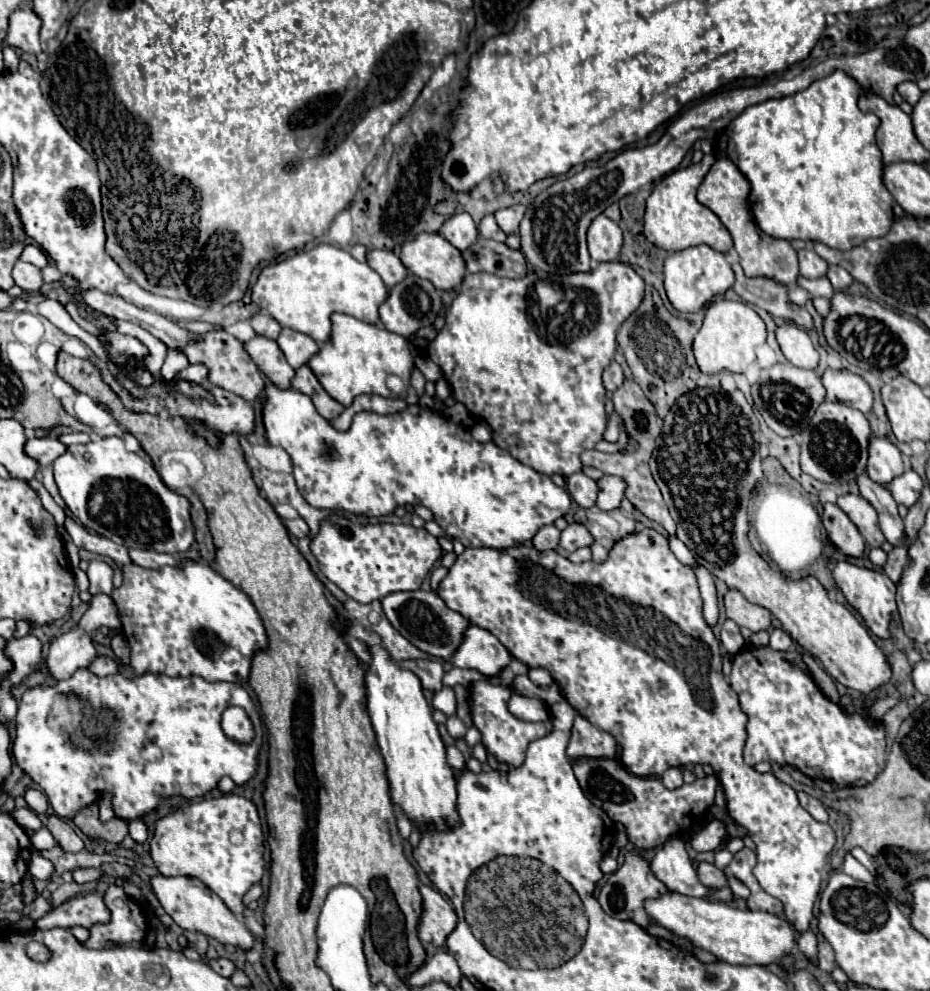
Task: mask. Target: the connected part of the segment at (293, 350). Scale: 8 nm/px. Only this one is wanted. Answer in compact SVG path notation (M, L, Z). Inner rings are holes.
M288 327L282 329L282 333L280 333L280 337L276 341L278 341L286 361L294 369L306 365L318 353L318 345L316 345L314 339L310 339L308 335L302 335L302 333L294 331L294 329L288 329Z

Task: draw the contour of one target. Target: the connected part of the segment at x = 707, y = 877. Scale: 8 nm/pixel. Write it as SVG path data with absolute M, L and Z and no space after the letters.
M706 861L698 863L696 873L698 873L700 881L702 881L704 885L708 885L708 887L720 887L720 885L726 885L724 873L722 873L716 865L712 865L712 863L706 863Z

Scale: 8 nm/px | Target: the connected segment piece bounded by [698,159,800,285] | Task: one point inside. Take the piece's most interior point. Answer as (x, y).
(725, 190)

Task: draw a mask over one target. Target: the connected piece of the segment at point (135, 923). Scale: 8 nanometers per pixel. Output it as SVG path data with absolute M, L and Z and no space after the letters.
M112 885L108 887L104 899L112 913L112 921L90 927L90 939L84 945L90 949L102 949L106 943L124 945L130 941L142 941L148 929L146 917L140 907L134 905L134 901L124 893L124 889Z

